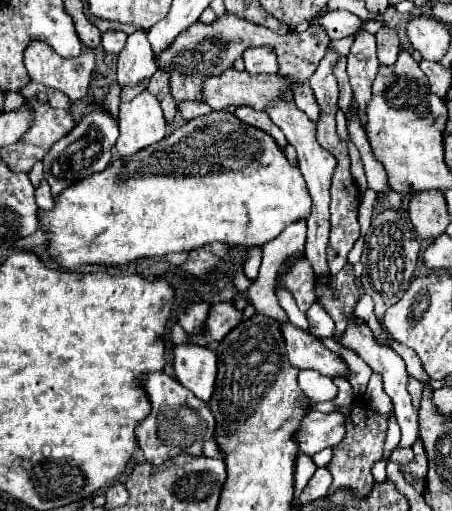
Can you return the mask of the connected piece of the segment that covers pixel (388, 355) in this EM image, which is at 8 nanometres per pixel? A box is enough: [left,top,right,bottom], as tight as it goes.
[340,319,418,447]

